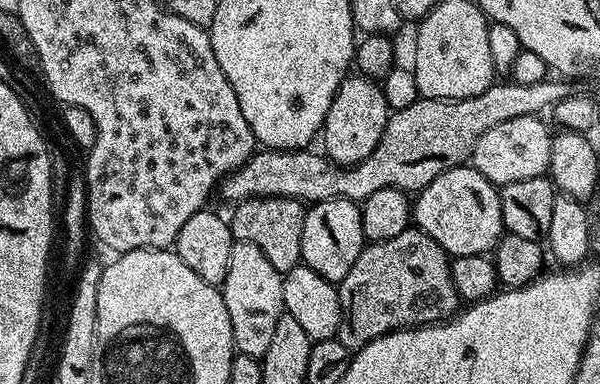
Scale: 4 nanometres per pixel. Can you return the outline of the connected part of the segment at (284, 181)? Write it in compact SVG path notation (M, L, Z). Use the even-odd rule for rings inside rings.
M548 76L540 84L516 84L512 80L498 80L490 85L487 90L480 92L480 96L472 96L471 98L461 98L460 100L452 100L451 98L424 98L419 97L418 101L408 104L408 108L400 108L393 111L390 118L386 121L384 128L384 136L380 136L380 144L376 144L376 148L364 160L360 160L354 166L337 166L336 163L330 161L329 158L323 156L321 153L310 154L309 149L304 150L268 150L265 148L259 149L257 152L251 154L250 159L245 162L238 170L233 170L227 178L222 180L220 187L220 194L230 201L230 204L237 204L248 200L249 198L295 198L296 201L303 204L313 204L322 201L332 200L333 198L347 198L348 200L361 204L365 202L368 196L372 196L372 192L376 192L380 188L396 188L403 192L417 192L423 190L428 184L432 184L432 180L436 180L436 176L440 176L444 172L448 172L452 168L461 166L470 162L470 154L476 148L476 140L480 140L480 136L484 136L484 132L488 132L488 128L496 128L496 124L500 124L504 120L516 120L516 116L542 116L545 115L557 102L570 97L571 87L565 86L567 83L553 82L553 77Z

